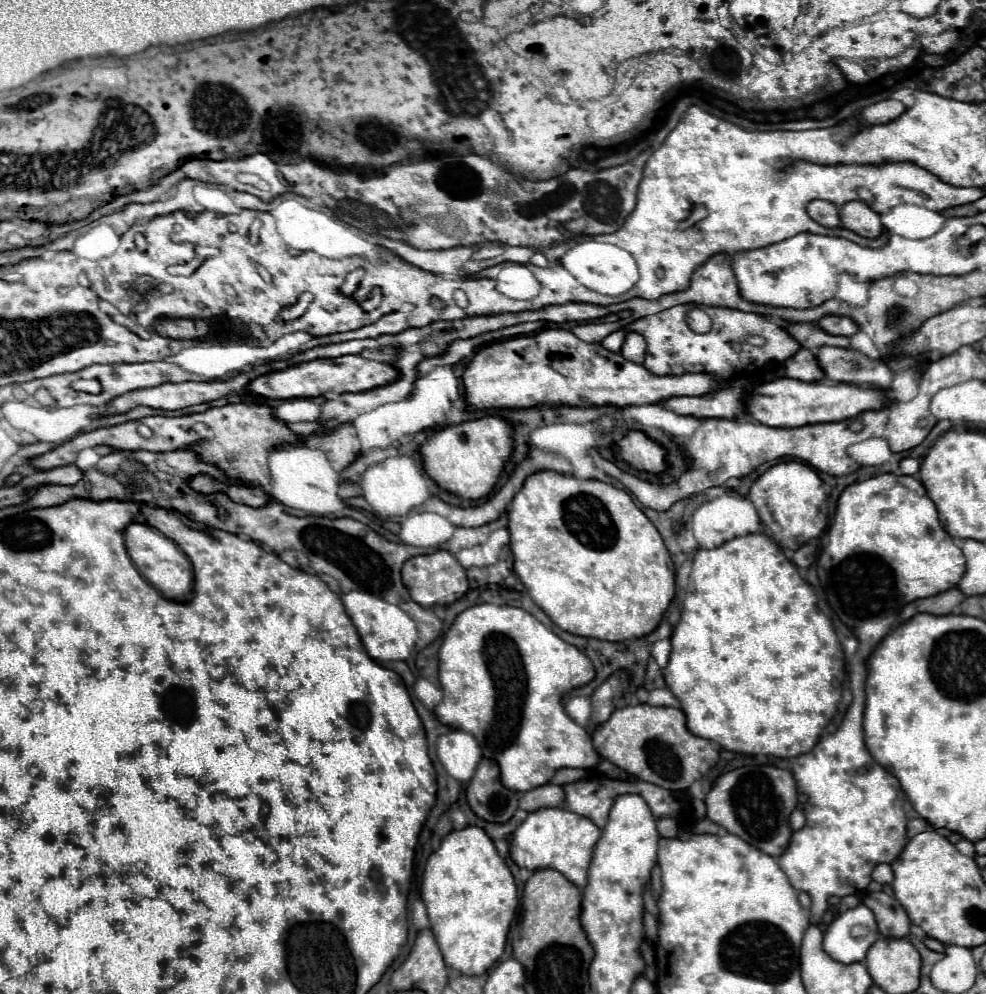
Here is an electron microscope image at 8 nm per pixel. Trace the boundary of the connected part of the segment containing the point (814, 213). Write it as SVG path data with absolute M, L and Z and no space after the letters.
M813 200L813 202L809 202L807 212L809 212L809 216L811 216L815 222L819 222L819 224L823 224L823 226L827 226L827 228L837 228L837 226L841 226L839 208L837 208L835 204L831 204L831 202Z

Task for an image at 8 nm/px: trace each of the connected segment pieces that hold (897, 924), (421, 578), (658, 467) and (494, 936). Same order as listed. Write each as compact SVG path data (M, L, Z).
M867 892L863 904L875 914L879 934L883 938L905 938L909 936L911 920L905 908L885 892Z
M437 550L433 554L425 554L425 556L413 556L403 564L403 584L407 586L411 598L425 606L425 608L433 608L433 606L447 606L453 604L455 600L459 600L469 584L467 584L467 576L465 576L465 568L461 568L461 564L457 562L457 558L453 554L449 554L447 550Z
M629 430L619 442L613 444L613 454L617 460L623 460L635 470L649 474L667 472L667 450L641 430Z
M477 826L451 832L427 860L421 898L443 960L463 976L485 974L503 954L509 924L517 910L515 880L491 838Z

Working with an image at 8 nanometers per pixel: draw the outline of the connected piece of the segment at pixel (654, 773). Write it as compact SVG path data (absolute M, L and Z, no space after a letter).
M649 704L625 706L615 710L605 724L597 726L591 738L601 758L639 780L657 784L675 794L687 792L687 788L705 778L719 760L719 750L711 740L693 736L685 728L685 714L679 708L655 708Z

